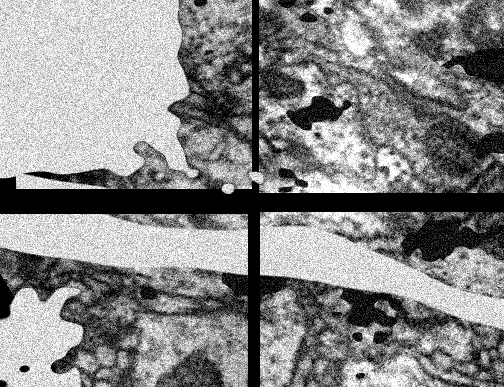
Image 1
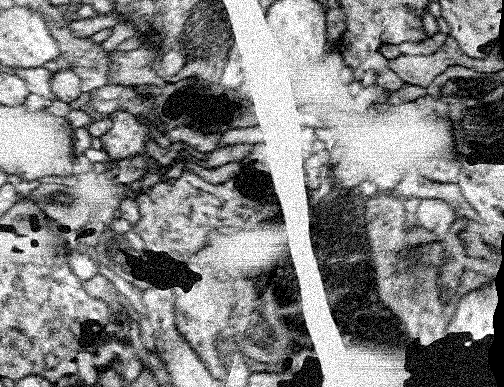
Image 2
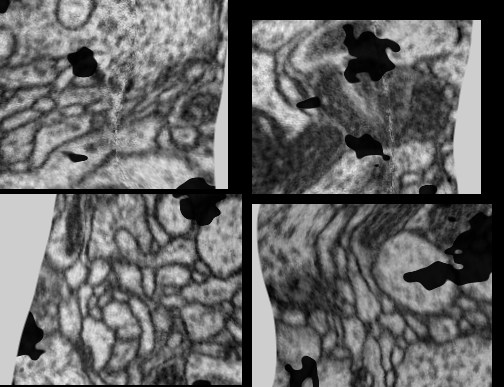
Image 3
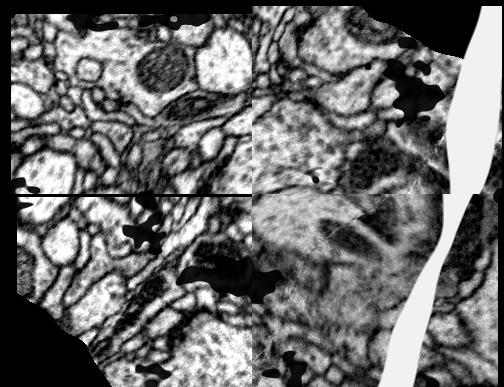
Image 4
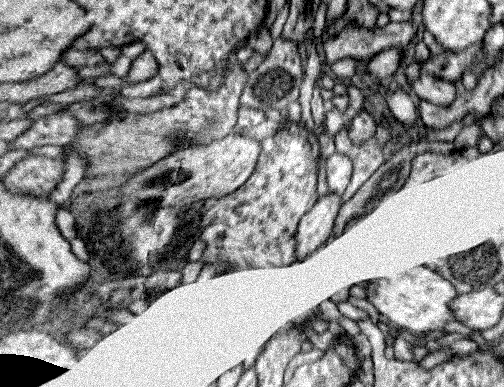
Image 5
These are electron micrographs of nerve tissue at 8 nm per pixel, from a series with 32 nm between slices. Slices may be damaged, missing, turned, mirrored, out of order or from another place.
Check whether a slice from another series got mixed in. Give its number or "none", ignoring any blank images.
1

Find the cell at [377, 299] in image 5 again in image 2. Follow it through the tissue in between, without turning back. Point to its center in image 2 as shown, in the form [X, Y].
[294, 33]

